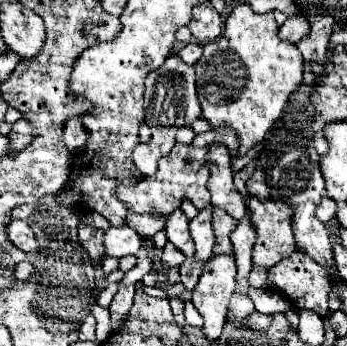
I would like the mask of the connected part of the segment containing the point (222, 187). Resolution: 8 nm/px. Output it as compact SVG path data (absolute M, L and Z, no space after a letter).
M212 143L206 153L206 165L210 165L210 179L206 183L212 193L212 205L224 209L236 221L246 215L246 201L234 189L232 161L224 143Z

